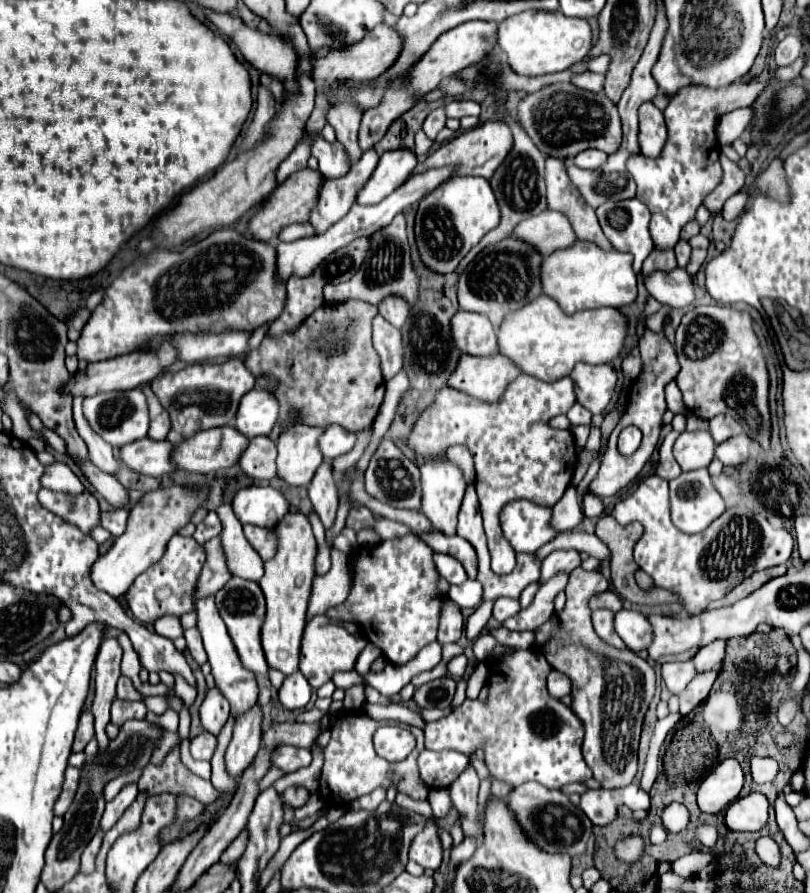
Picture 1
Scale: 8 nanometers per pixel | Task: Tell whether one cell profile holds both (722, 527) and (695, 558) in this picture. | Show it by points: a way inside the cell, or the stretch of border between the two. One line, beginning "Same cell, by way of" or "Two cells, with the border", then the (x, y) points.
Same cell, by way of (714, 532), (693, 556)

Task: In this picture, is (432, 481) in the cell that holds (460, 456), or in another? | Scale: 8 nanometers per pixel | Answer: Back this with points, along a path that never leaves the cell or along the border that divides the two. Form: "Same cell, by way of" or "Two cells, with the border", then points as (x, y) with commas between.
Two cells, with the border (445, 458), (450, 459), (452, 463), (455, 463), (462, 470), (462, 475), (465, 479), (466, 485)

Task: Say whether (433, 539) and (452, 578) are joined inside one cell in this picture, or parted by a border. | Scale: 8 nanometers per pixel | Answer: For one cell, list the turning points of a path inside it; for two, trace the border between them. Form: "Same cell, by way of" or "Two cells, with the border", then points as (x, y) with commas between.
Two cells, with the border (434, 553), (440, 552), (457, 558), (469, 575), (469, 579)

